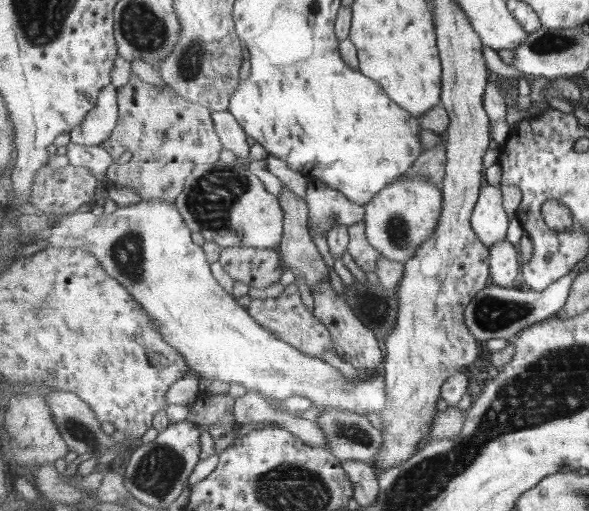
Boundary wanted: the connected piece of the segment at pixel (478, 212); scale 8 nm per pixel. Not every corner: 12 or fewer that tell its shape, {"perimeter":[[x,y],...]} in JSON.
{"perimeter":[[485,184],[471,218],[491,249],[507,237],[502,188]]}

